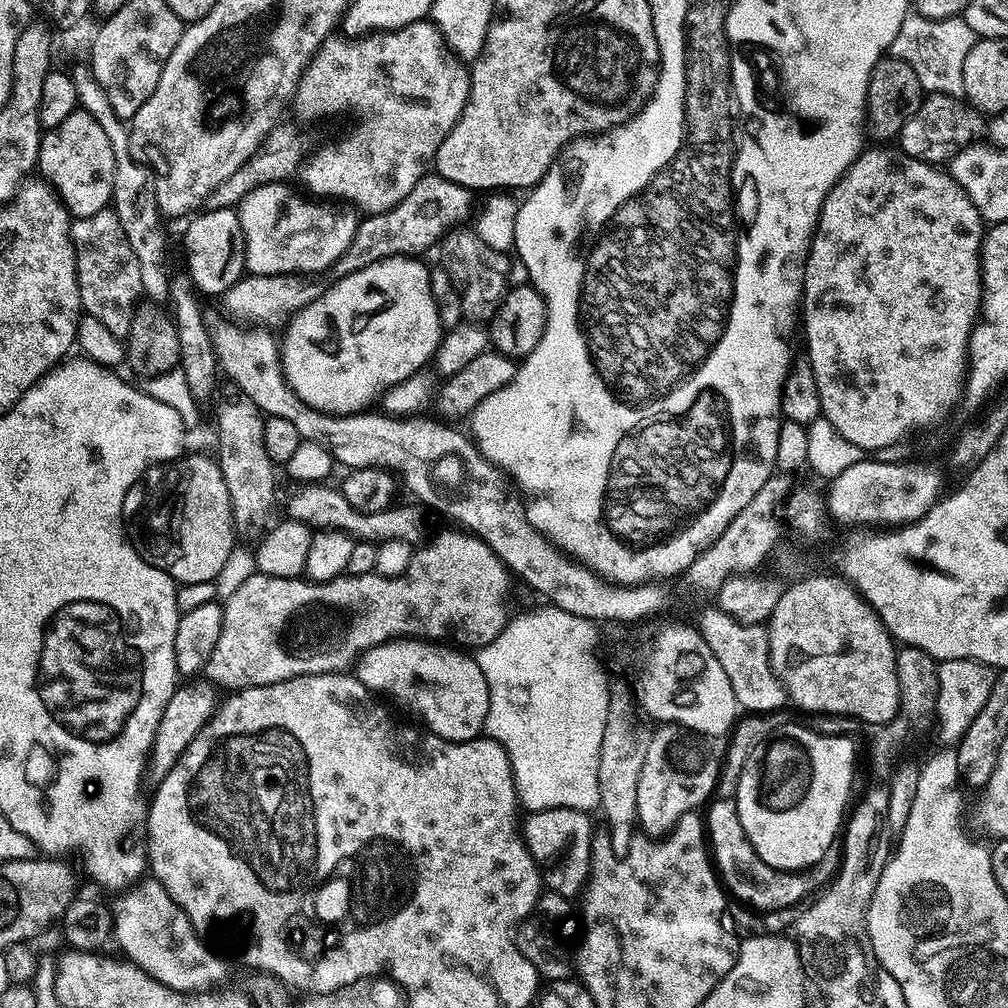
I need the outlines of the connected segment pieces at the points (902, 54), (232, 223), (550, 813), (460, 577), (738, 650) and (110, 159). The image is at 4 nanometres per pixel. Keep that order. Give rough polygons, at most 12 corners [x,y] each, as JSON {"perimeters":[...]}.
{"perimeters":[[[909,14],[890,52],[925,93],[964,94],[977,39],[960,16]],[[231,208],[193,215],[184,232],[186,276],[219,297],[246,272]],[[528,812],[522,835],[551,891],[579,897],[592,870],[591,815]],[[440,532],[400,576],[251,574],[223,601],[217,689],[351,669],[395,638],[468,650],[510,573]],[[709,606],[698,627],[734,698],[772,714],[786,693],[764,624]],[[77,110],[40,137],[38,172],[73,217],[112,204],[110,138]]]}

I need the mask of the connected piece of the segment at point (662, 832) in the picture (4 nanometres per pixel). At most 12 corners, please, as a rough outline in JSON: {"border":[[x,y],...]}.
{"border":[[681,729],[651,733],[636,819],[663,838],[709,803],[717,761],[695,768]]}

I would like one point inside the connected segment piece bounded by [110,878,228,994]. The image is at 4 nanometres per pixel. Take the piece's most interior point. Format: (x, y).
(154, 933)

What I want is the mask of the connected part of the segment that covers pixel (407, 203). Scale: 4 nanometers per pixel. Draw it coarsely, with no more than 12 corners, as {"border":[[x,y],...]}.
{"border":[[424,176],[398,206],[365,215],[332,263],[341,280],[419,257],[465,223],[471,188]]}

